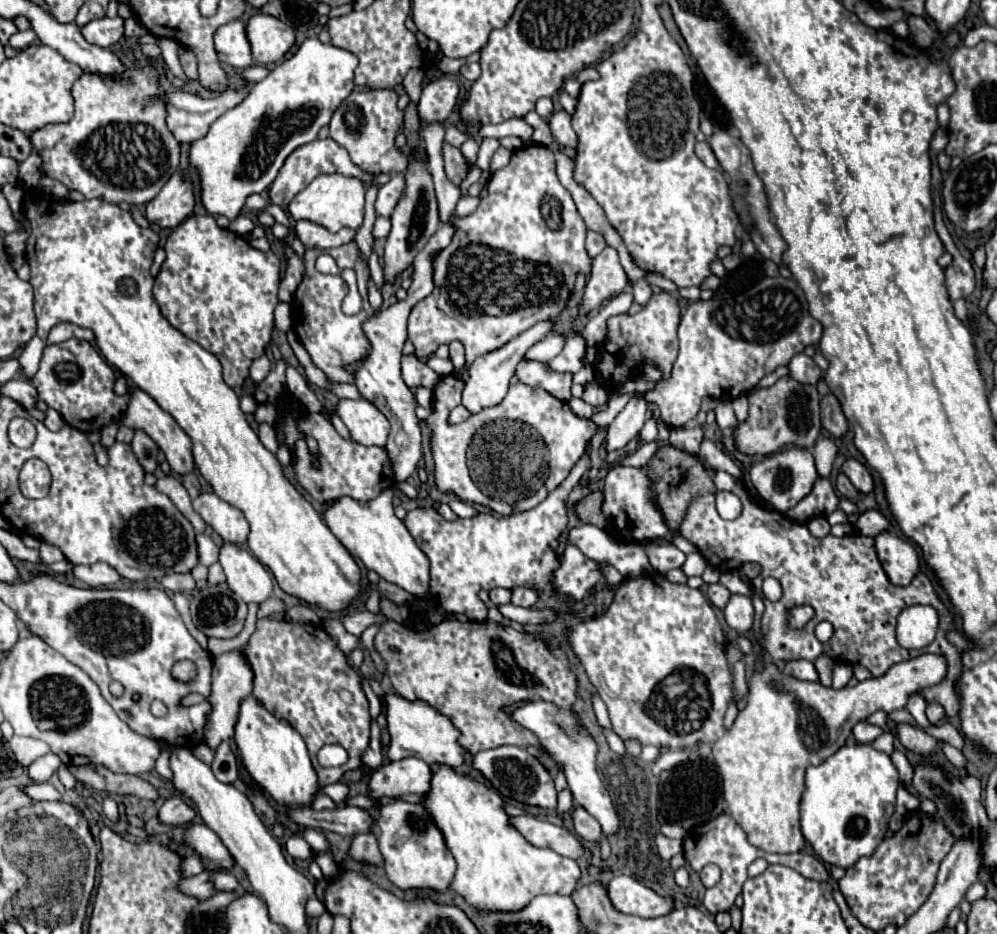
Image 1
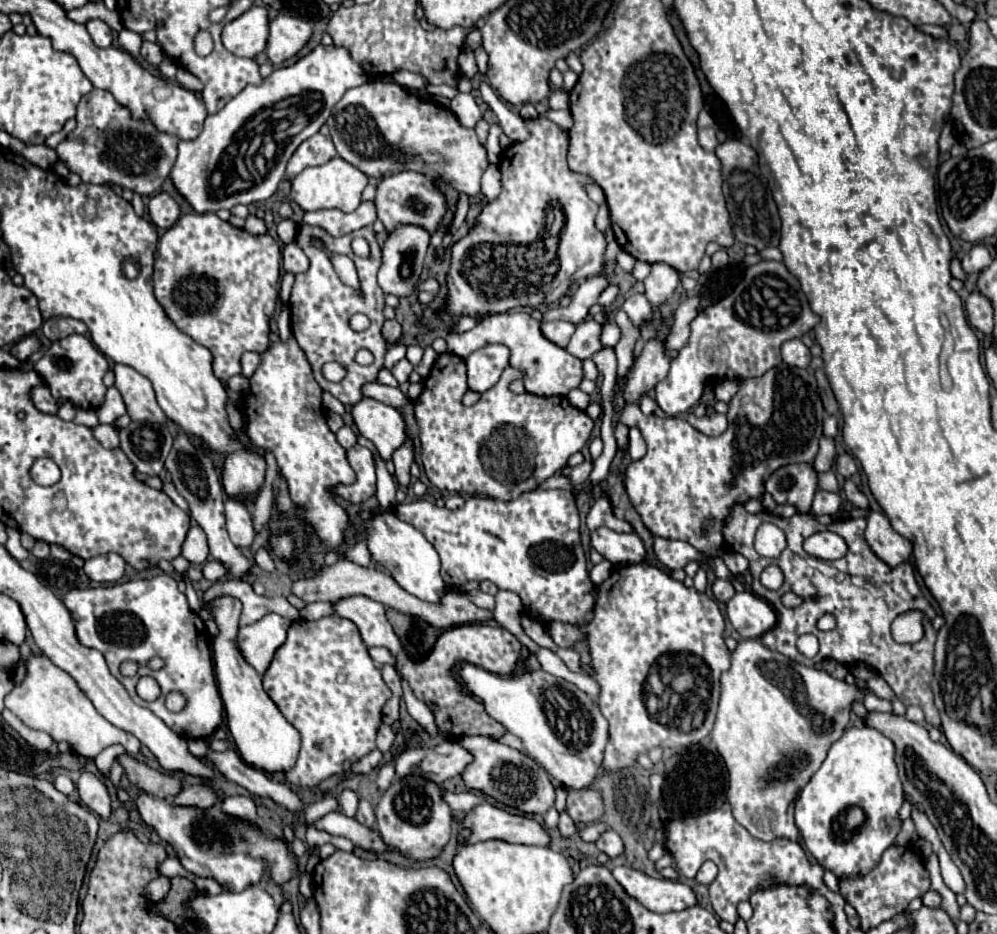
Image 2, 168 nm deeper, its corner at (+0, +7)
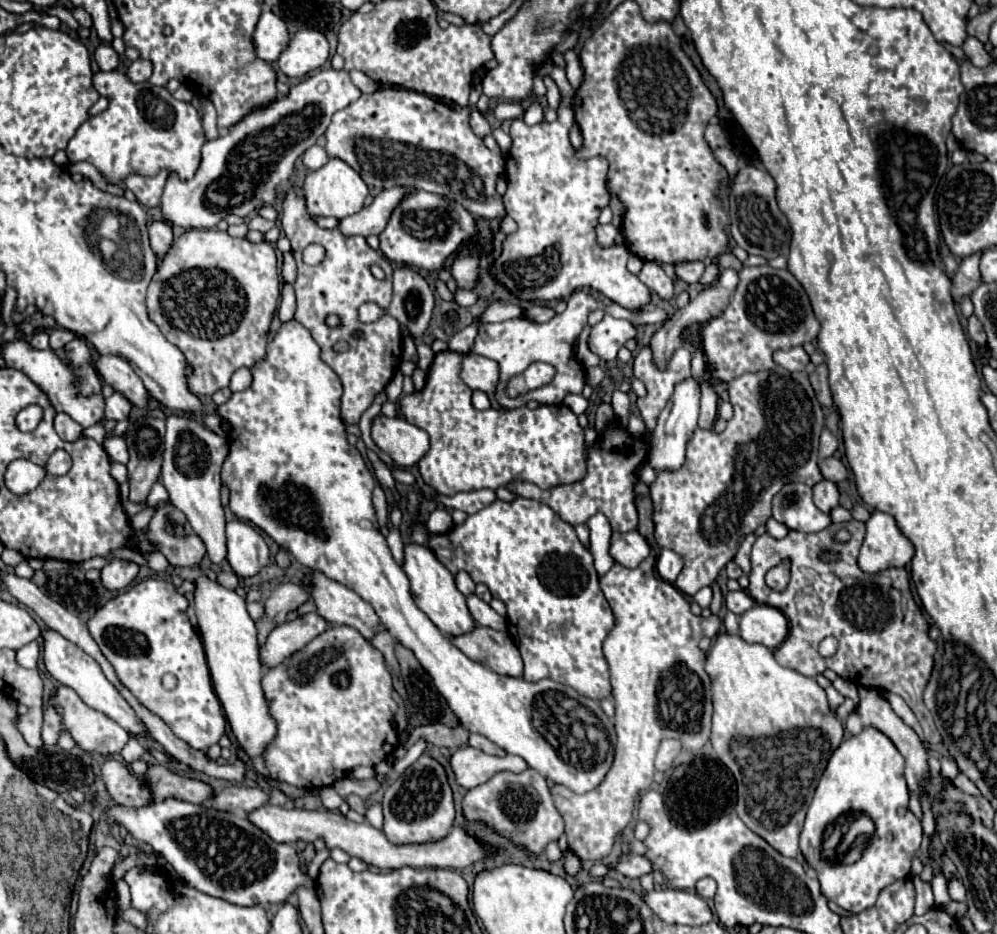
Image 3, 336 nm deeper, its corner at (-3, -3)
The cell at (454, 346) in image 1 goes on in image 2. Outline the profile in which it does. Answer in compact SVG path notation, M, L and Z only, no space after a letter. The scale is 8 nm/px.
M462 316L462 318L456 322L454 332L466 332L466 330L474 328L474 326L476 326L480 320L482 320L480 316Z

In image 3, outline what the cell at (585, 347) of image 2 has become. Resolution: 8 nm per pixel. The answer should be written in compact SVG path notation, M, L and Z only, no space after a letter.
M605 316L599 324L591 328L589 350L597 354L601 360L615 360L617 350L625 346L627 340L635 338L637 330L631 322L619 320L613 316Z

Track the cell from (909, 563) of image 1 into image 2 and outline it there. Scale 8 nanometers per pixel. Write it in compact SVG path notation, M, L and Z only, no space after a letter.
M870 512L866 520L866 544L882 562L886 562L888 566L898 566L910 558L912 544L892 530L888 518L882 512Z

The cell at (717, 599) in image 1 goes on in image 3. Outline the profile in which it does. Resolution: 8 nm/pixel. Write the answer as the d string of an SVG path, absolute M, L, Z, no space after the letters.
M739 590L739 592L727 592L725 606L727 606L727 610L731 610L731 612L735 612L739 616L745 610L753 608L755 606L755 600L751 596L747 596L743 590Z

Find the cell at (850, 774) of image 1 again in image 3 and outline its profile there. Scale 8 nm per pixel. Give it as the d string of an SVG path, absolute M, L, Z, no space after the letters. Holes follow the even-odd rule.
M865 728L861 734L841 742L819 780L799 836L799 848L809 866L815 868L821 882L821 892L827 896L827 900L835 902L843 910L861 912L871 908L879 892L889 882L905 878L911 870L911 858L919 850L923 832L921 822L907 808L909 792L903 778L903 766L905 760L895 744L879 730ZM849 810L867 814L875 824L875 832L867 848L853 864L847 864L837 856L831 860L821 854L821 842L825 840L827 826Z

